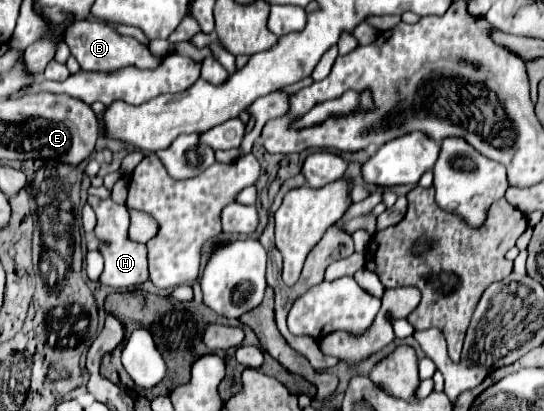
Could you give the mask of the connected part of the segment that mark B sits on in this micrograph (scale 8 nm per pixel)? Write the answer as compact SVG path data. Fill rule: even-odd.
M86 21L86 23L74 23L74 27L66 29L66 43L80 63L82 69L86 71L116 71L118 67L128 67L134 65L138 69L150 69L158 67L158 61L162 57L154 57L148 47L142 47L136 39L126 39L114 31L114 27L104 25L100 21Z

